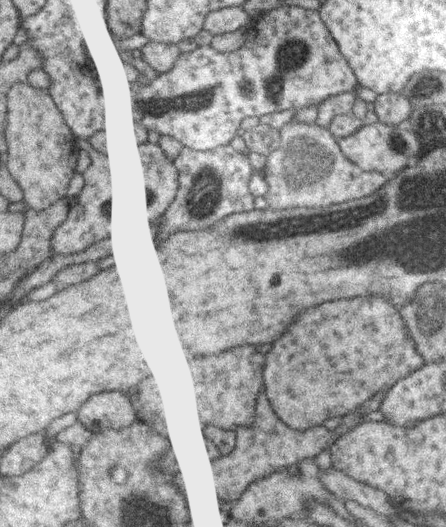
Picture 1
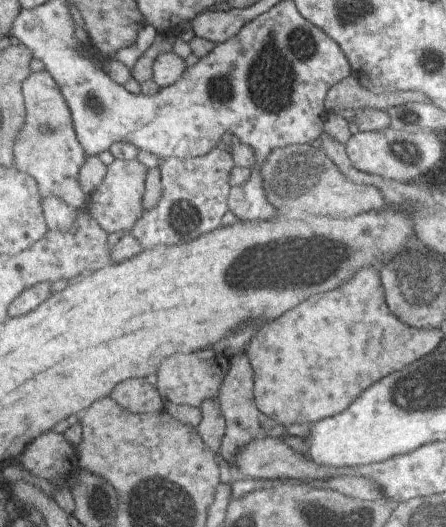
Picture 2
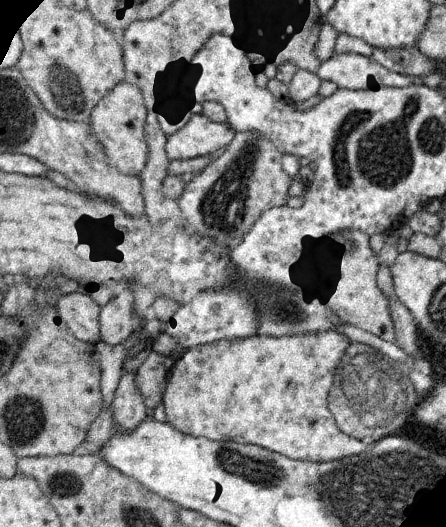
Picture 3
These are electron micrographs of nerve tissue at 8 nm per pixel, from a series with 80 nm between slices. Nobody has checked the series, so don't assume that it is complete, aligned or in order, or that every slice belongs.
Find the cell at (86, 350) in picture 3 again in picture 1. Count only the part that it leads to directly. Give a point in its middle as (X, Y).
(131, 508)

